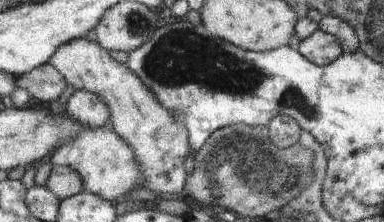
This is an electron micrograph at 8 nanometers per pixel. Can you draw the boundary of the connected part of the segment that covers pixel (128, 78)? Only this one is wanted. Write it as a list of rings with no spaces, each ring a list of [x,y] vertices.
[[[83,38],[61,44],[49,63],[60,70],[68,83],[76,89],[95,92],[111,110],[111,126],[123,140],[137,152],[148,188],[161,196],[182,197],[185,194],[187,168],[185,159],[193,153],[189,142],[189,130],[177,122],[167,108],[155,98],[155,94],[143,84],[143,80],[127,64],[117,62],[98,41]]]

